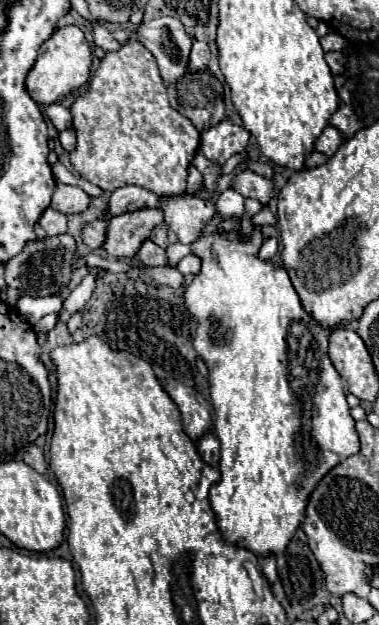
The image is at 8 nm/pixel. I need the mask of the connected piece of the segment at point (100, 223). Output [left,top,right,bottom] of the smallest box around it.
[81,220,105,250]

